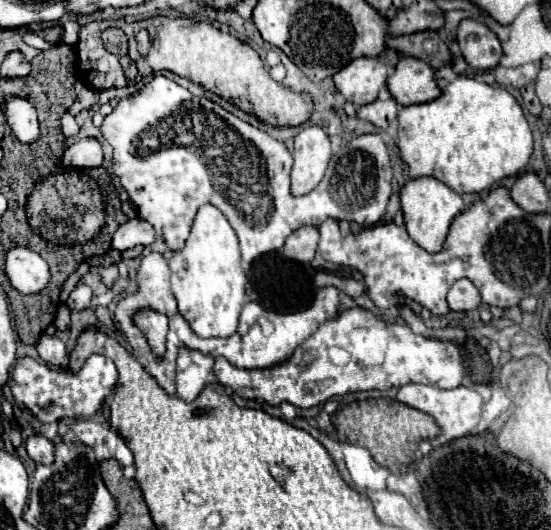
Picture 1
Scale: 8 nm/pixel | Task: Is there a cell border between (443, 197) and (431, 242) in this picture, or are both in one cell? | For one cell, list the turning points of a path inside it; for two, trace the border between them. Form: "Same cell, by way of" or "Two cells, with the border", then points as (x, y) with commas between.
Same cell, by way of (452, 206)

